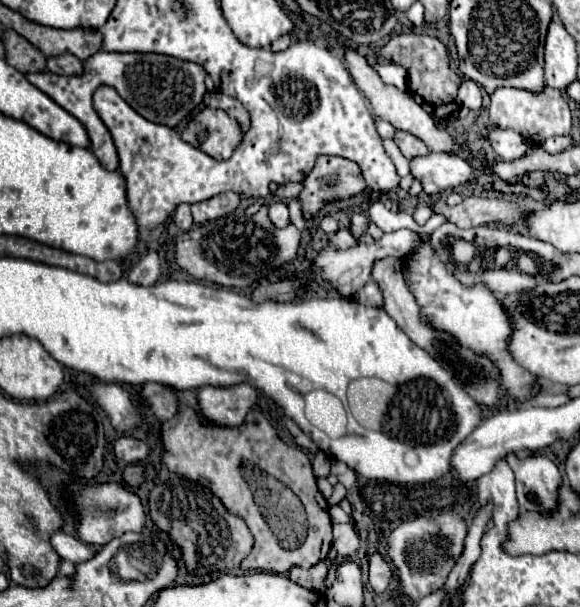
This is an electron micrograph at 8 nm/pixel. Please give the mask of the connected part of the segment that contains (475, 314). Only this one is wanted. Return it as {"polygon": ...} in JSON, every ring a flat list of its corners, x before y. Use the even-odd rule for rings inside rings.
{"polygon":[[421,234,421,248,413,252,413,268,409,274,409,286,411,286,413,296,417,298,417,304,421,306,421,314,431,322,431,326,443,332,449,332,461,342,461,346,467,346,475,350,477,354,489,356,497,364,499,372,503,374,503,386,517,400,523,400,523,402,527,400,529,392,533,390,535,378,527,370,523,370,519,364,515,364,515,360,507,352,507,338,511,334,511,326,509,326,509,318,505,310,501,308,501,302,495,298,491,290,487,290,481,284,473,288,461,286,453,278,453,274,447,272,443,262,437,258,435,250,429,246,427,234]]}

